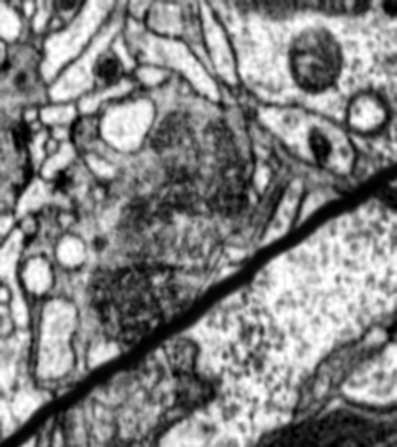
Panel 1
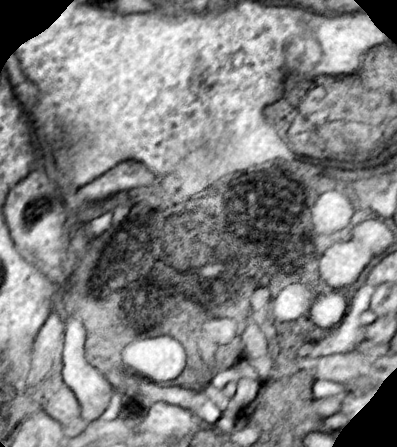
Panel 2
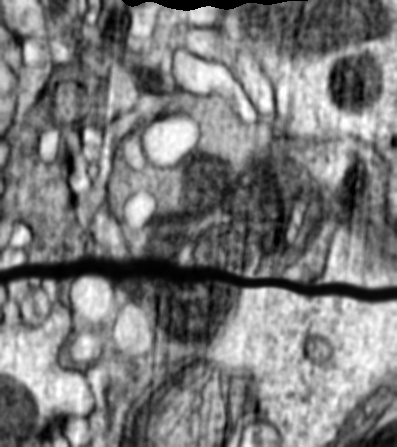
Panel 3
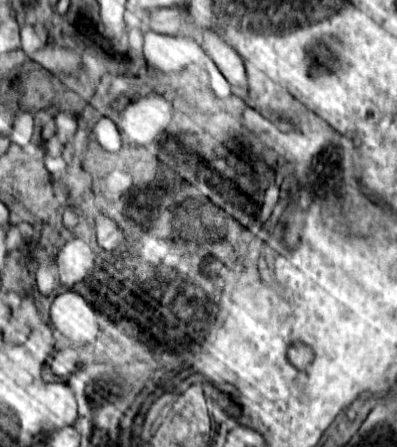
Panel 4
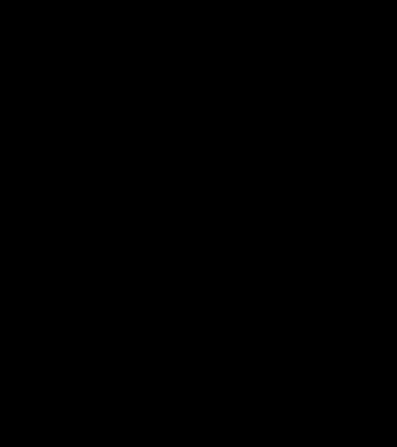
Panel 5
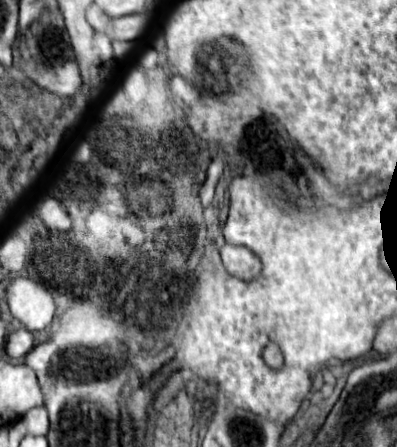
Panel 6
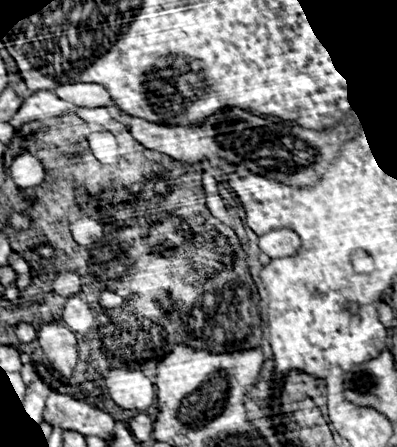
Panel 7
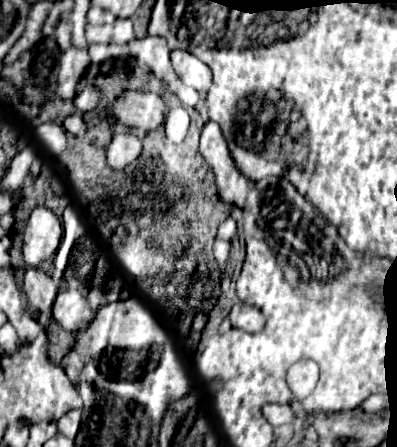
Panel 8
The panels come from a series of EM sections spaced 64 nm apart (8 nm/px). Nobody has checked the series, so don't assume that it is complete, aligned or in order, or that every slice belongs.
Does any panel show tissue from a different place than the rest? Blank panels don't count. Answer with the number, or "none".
none

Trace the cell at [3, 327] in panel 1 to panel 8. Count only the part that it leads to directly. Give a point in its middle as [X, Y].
[8, 344]

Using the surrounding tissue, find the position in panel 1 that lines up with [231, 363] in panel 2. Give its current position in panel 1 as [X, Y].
[70, 170]

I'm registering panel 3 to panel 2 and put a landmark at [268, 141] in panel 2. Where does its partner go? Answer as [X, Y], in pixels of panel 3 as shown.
[226, 350]

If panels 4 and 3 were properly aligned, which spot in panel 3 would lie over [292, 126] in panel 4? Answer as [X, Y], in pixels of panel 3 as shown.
[318, 153]

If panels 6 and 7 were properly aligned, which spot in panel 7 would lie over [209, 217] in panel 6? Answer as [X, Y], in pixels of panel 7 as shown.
[229, 220]

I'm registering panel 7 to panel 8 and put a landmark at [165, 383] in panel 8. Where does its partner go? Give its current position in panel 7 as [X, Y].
[248, 394]

